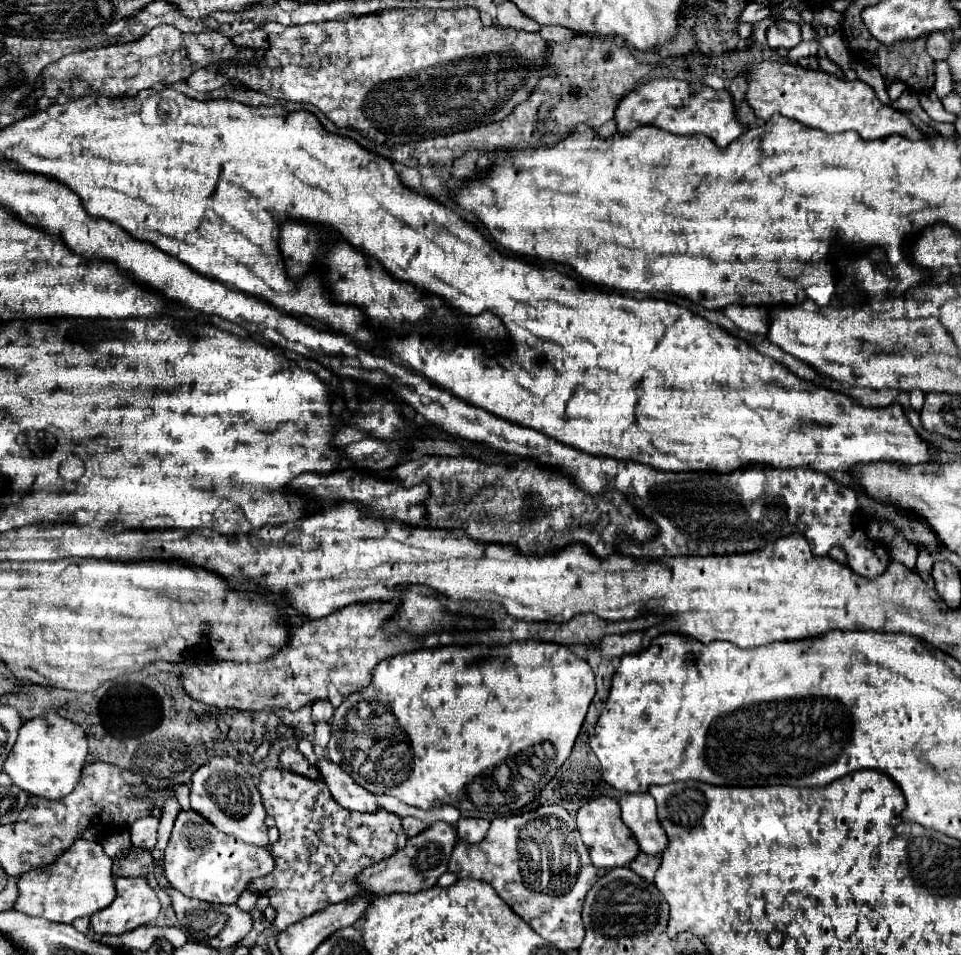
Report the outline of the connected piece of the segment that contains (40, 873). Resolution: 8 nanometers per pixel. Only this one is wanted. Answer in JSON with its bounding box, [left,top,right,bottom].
[15,839,115,925]

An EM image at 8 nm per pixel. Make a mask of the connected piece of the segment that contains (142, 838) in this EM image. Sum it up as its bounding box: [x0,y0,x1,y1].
[131,815,157,849]

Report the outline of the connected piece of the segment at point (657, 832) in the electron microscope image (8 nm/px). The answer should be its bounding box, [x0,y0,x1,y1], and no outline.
[619,795,667,855]

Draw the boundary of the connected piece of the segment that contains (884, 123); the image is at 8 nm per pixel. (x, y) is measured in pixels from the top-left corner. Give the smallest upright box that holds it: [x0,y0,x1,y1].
[747,61,925,141]

